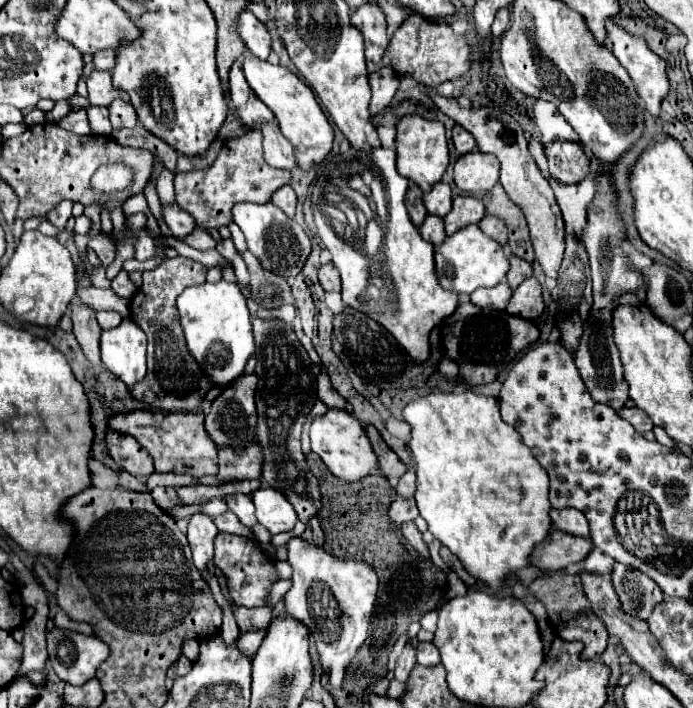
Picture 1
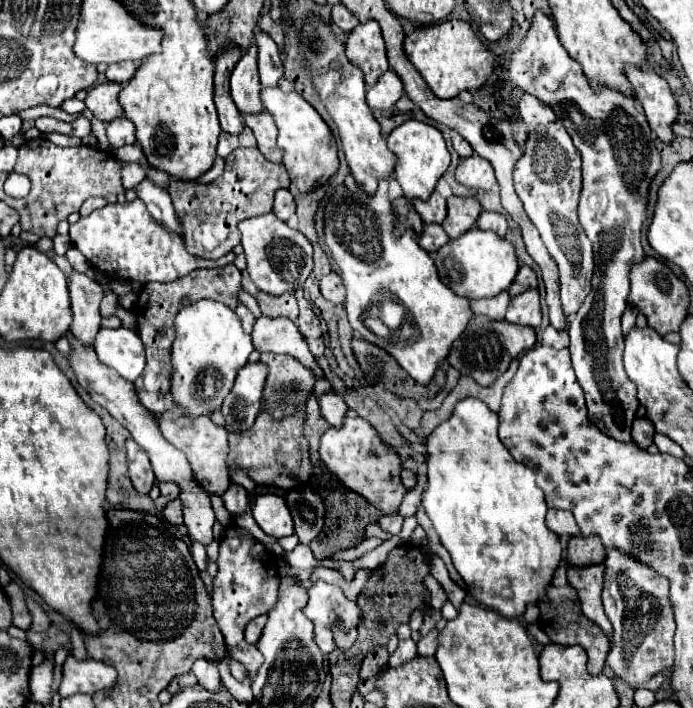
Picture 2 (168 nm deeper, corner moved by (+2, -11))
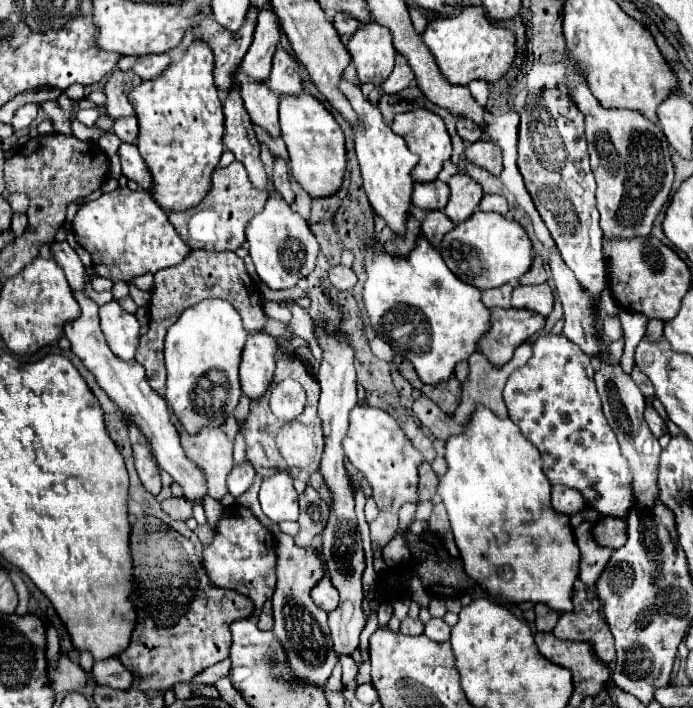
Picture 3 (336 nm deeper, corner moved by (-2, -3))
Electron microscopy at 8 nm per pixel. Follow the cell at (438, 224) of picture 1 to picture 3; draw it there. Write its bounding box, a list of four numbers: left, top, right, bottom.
[422,211,454,247]

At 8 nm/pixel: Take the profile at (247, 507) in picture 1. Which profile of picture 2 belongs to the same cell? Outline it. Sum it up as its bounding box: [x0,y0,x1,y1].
[222,483,250,515]

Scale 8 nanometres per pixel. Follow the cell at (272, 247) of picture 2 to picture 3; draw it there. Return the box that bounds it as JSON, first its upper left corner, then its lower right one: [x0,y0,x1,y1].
[246,189,318,289]

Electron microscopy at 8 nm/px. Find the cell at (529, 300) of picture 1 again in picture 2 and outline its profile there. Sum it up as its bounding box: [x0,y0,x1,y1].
[506,289,542,329]

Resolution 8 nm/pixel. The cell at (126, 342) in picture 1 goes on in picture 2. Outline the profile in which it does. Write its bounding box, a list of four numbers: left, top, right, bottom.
[94,327,146,381]

